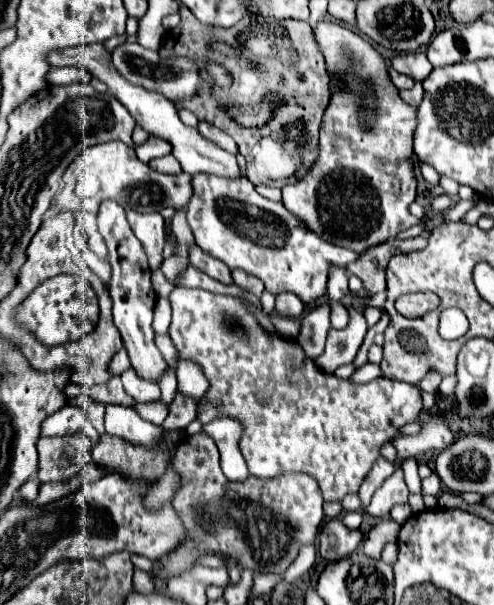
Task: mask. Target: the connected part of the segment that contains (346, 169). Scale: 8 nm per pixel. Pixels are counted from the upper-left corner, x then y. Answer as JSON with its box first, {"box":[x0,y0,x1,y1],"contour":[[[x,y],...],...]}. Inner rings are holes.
{"box":[283,22,419,254],"contour":[[[319,22],[313,30],[319,52],[325,58],[327,74],[339,80],[331,102],[321,122],[319,160],[311,172],[299,182],[283,188],[283,206],[303,220],[317,236],[345,246],[357,254],[365,252],[387,238],[411,228],[419,220],[409,212],[409,206],[417,198],[417,180],[413,166],[413,134],[417,128],[417,108],[401,100],[399,90],[393,86],[383,56],[359,34],[343,28],[335,22]]]}

